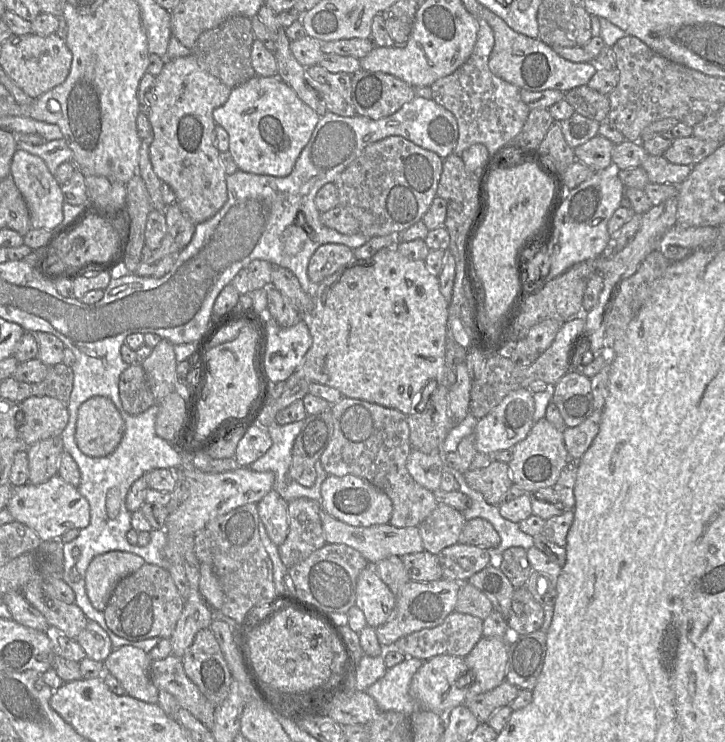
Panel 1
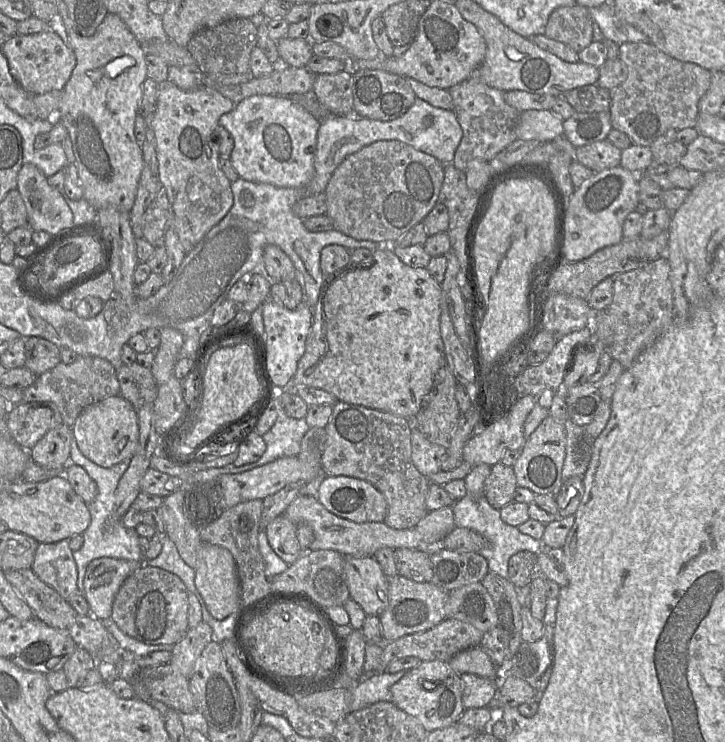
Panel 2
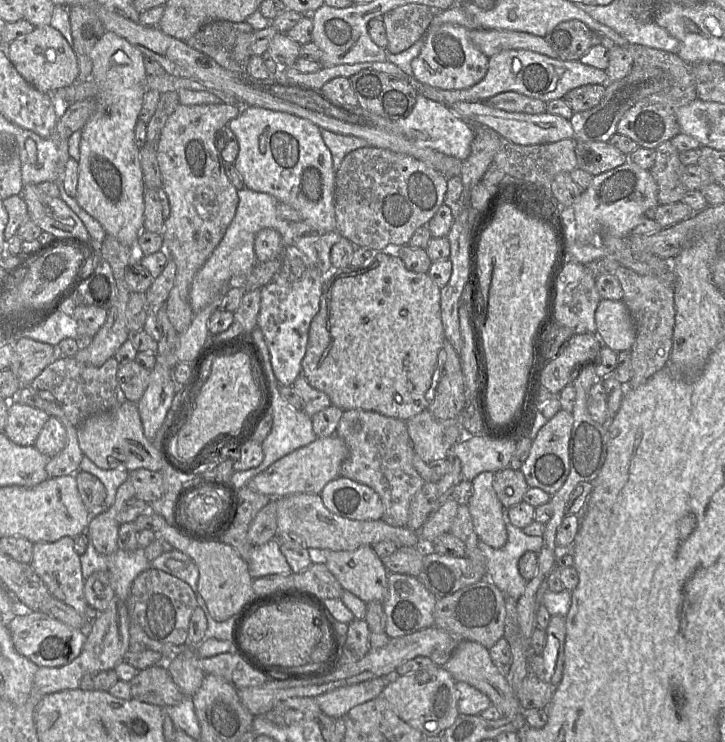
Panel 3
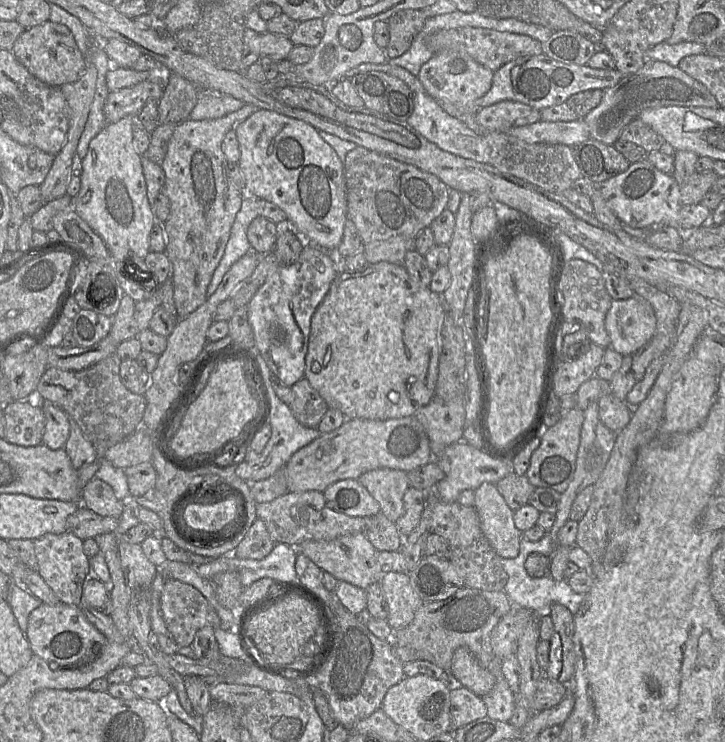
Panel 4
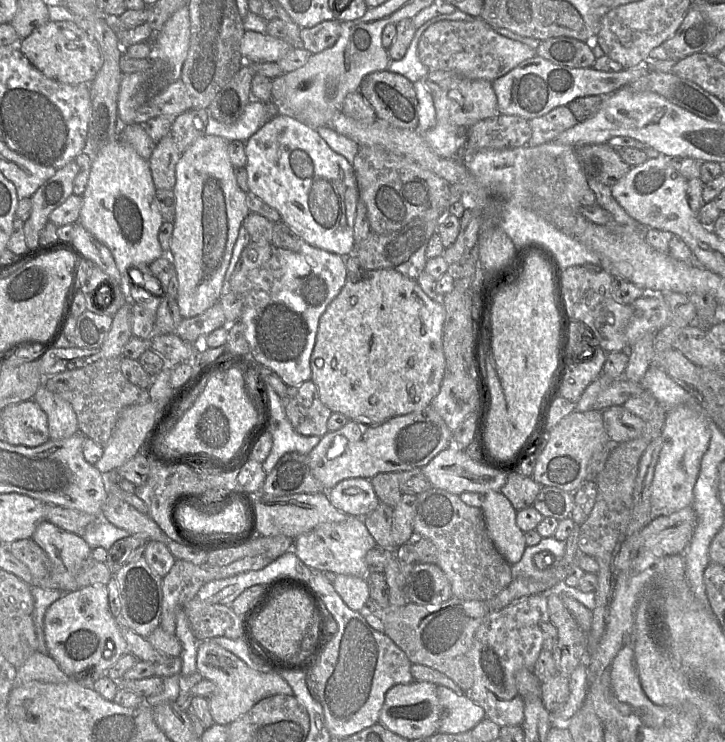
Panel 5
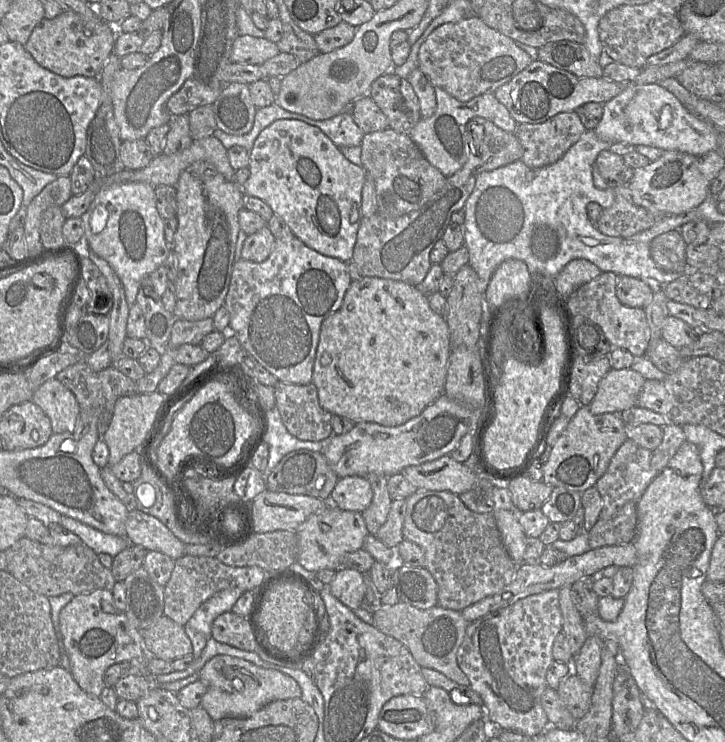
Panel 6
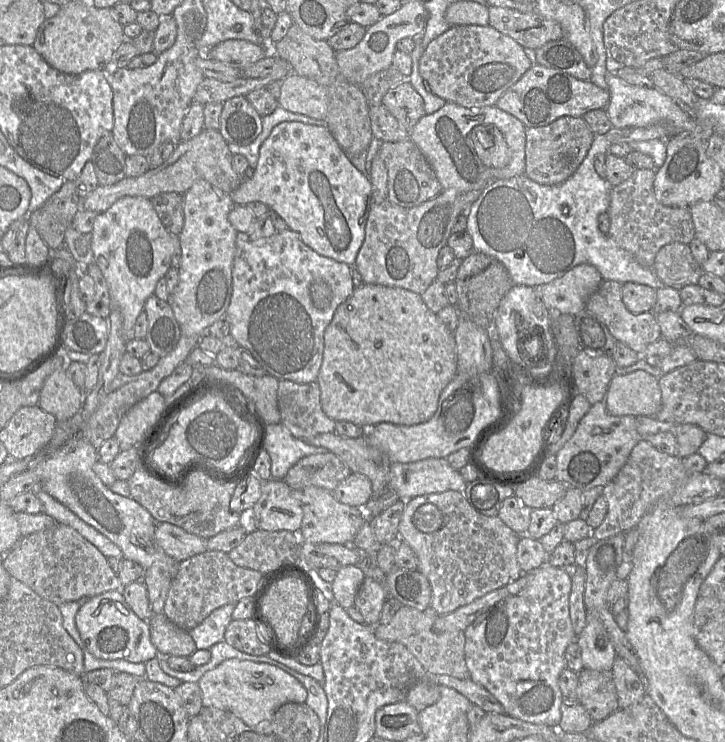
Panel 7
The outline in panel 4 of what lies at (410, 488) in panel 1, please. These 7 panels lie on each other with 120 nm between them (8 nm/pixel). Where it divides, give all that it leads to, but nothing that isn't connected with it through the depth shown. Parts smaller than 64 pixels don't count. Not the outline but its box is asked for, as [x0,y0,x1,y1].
[357,468,410,523]

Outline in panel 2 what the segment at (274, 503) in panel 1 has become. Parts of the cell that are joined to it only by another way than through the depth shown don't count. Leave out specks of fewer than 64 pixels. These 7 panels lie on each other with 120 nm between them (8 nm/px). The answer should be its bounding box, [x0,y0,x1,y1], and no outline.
[264,515,302,564]

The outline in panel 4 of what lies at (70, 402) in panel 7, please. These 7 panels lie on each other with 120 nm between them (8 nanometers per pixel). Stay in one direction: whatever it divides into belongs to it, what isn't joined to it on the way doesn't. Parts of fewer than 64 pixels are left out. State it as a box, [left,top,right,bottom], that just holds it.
[41,401,70,450]

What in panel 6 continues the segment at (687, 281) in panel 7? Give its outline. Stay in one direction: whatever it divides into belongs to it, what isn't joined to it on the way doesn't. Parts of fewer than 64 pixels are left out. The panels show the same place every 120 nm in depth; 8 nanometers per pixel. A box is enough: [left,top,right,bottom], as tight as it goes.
[651,230,688,272]

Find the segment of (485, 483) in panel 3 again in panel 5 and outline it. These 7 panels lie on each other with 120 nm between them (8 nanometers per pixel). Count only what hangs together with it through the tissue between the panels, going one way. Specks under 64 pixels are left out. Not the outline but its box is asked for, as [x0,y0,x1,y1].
[481,491,527,565]

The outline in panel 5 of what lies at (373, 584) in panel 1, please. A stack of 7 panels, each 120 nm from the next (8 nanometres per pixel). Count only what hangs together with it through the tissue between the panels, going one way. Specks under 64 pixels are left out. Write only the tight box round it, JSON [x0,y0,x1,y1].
[292,516,376,578]

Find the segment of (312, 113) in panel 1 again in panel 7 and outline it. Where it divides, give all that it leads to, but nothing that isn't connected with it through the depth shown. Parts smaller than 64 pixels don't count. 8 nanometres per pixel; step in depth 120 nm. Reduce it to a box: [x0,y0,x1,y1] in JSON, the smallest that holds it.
[230,121,373,266]

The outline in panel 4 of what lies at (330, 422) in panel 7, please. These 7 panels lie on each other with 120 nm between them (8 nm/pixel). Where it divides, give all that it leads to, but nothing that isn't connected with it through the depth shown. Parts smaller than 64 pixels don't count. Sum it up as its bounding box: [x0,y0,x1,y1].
[289,377,328,428]

